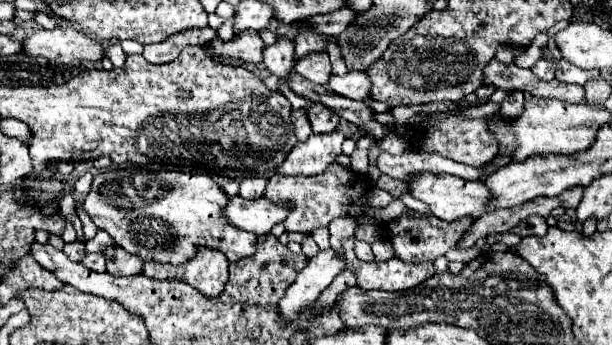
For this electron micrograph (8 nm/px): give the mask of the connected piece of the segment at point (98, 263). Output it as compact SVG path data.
M85 253L83 261L81 261L85 267L93 269L93 271L101 271L105 273L105 257L103 253Z

